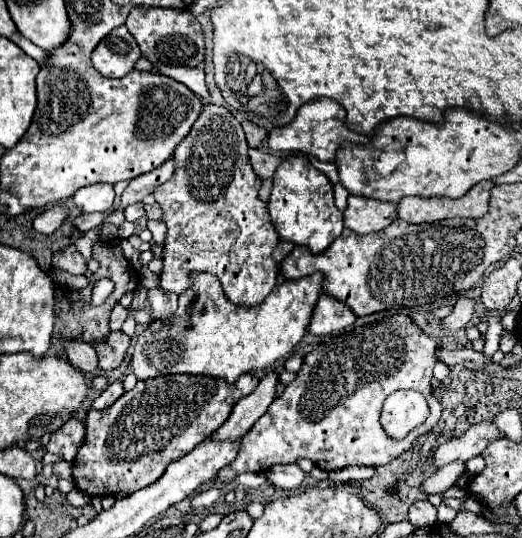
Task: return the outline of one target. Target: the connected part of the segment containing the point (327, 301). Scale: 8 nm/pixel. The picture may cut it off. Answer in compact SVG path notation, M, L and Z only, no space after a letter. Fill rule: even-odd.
M321 294L319 302L313 310L309 332L315 336L331 334L335 330L343 330L343 328L351 326L355 320L357 320L357 316L345 302L333 298L329 294Z

